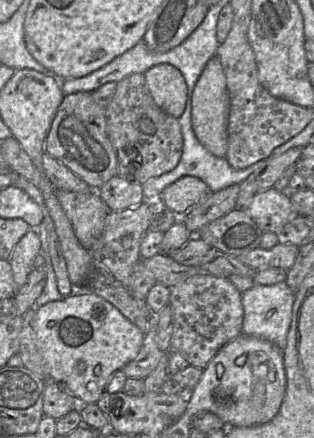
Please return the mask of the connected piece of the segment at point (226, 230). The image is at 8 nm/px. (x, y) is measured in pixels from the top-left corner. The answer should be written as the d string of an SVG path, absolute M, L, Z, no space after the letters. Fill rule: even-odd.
M234 208L202 227L198 234L212 248L239 257L259 247L263 231L245 209Z

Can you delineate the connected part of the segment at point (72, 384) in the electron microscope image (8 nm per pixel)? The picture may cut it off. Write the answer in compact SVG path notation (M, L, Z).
M90 290L36 308L34 331L49 379L62 384L80 405L97 403L111 376L136 358L145 339L118 308Z

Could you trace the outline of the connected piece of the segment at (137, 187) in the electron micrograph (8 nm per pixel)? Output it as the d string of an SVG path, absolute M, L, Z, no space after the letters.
M118 175L106 182L98 191L111 211L135 207L144 201L142 184Z

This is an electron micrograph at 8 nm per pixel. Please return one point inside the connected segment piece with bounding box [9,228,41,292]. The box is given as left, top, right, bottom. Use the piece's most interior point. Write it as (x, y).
(23, 255)

